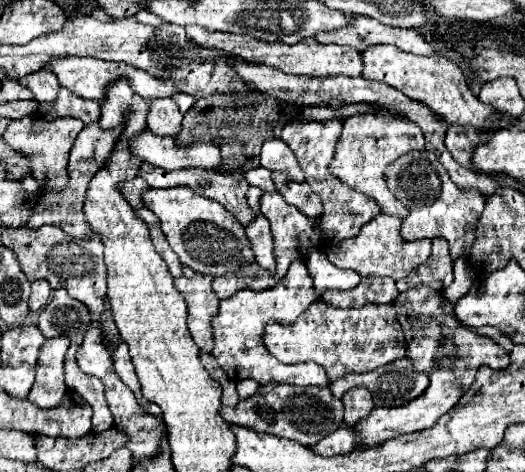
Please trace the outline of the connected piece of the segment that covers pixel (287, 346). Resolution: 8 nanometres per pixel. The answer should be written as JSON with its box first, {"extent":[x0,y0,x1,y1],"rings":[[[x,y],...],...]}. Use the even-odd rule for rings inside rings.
{"extent":[264,300,406,382],"rings":[[[316,300],[294,324],[266,324],[264,346],[280,362],[316,362],[326,370],[330,382],[356,372],[364,374],[378,366],[390,364],[406,354],[404,332],[396,320],[392,304],[364,304],[360,308],[334,308]]]}

